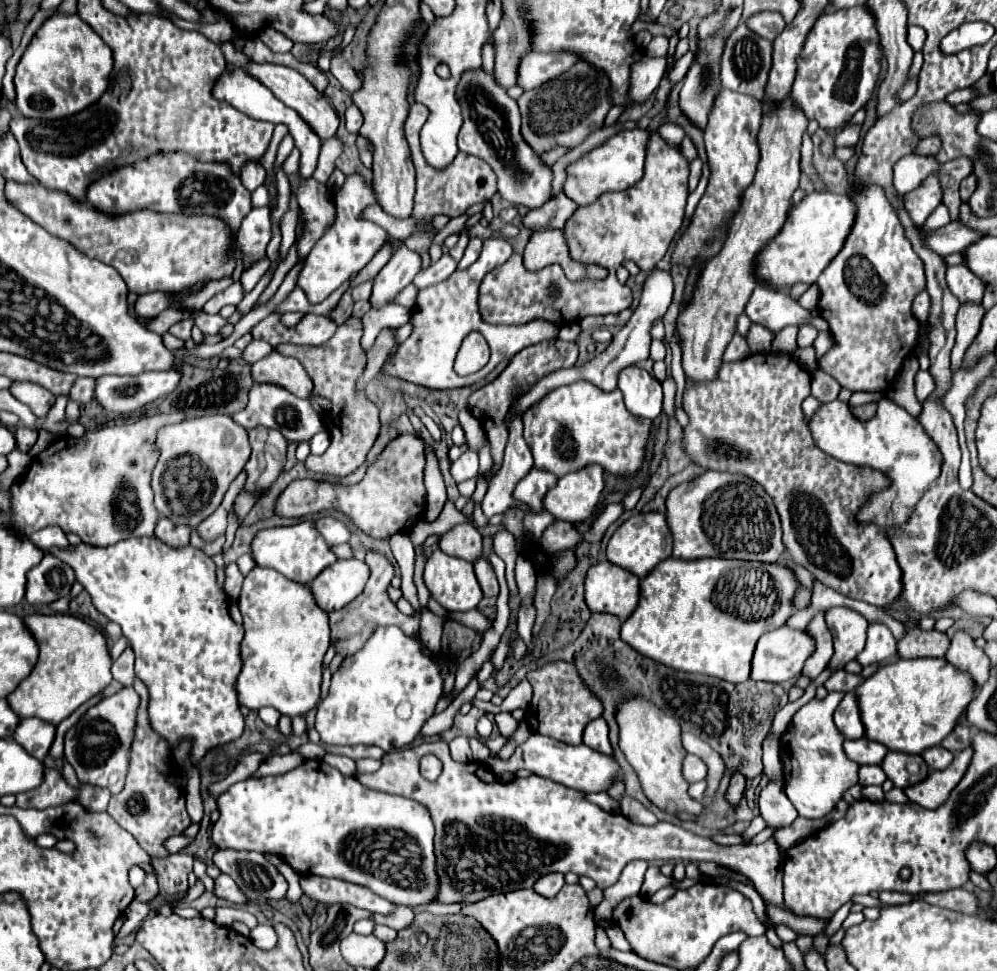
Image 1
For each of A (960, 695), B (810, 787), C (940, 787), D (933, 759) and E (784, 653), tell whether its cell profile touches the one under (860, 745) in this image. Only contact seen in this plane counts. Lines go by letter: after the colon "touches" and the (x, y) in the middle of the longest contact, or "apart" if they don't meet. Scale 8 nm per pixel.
A: touches (877, 741)
B: touches (848, 757)
C: apart
D: apart
E: apart

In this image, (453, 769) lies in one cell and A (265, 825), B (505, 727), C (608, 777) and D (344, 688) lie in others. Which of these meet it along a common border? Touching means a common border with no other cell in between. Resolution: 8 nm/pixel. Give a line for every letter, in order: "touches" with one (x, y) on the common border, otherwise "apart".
A: touches (430, 817)
B: apart
C: touches (559, 783)
D: touches (397, 748)

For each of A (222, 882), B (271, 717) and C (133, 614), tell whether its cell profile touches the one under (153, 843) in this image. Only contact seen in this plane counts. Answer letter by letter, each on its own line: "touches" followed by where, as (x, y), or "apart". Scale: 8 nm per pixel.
A: apart
B: apart
C: touches (148, 714)

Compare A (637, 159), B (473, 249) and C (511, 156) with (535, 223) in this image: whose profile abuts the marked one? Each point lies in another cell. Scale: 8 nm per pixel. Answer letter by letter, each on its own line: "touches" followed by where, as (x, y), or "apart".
A: touches (570, 199)
B: apart
C: touches (541, 205)

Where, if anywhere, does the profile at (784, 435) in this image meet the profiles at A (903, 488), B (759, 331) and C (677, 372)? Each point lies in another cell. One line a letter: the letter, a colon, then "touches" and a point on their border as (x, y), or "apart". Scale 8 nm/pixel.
A: touches (859, 466)
B: touches (761, 352)
C: touches (682, 395)

